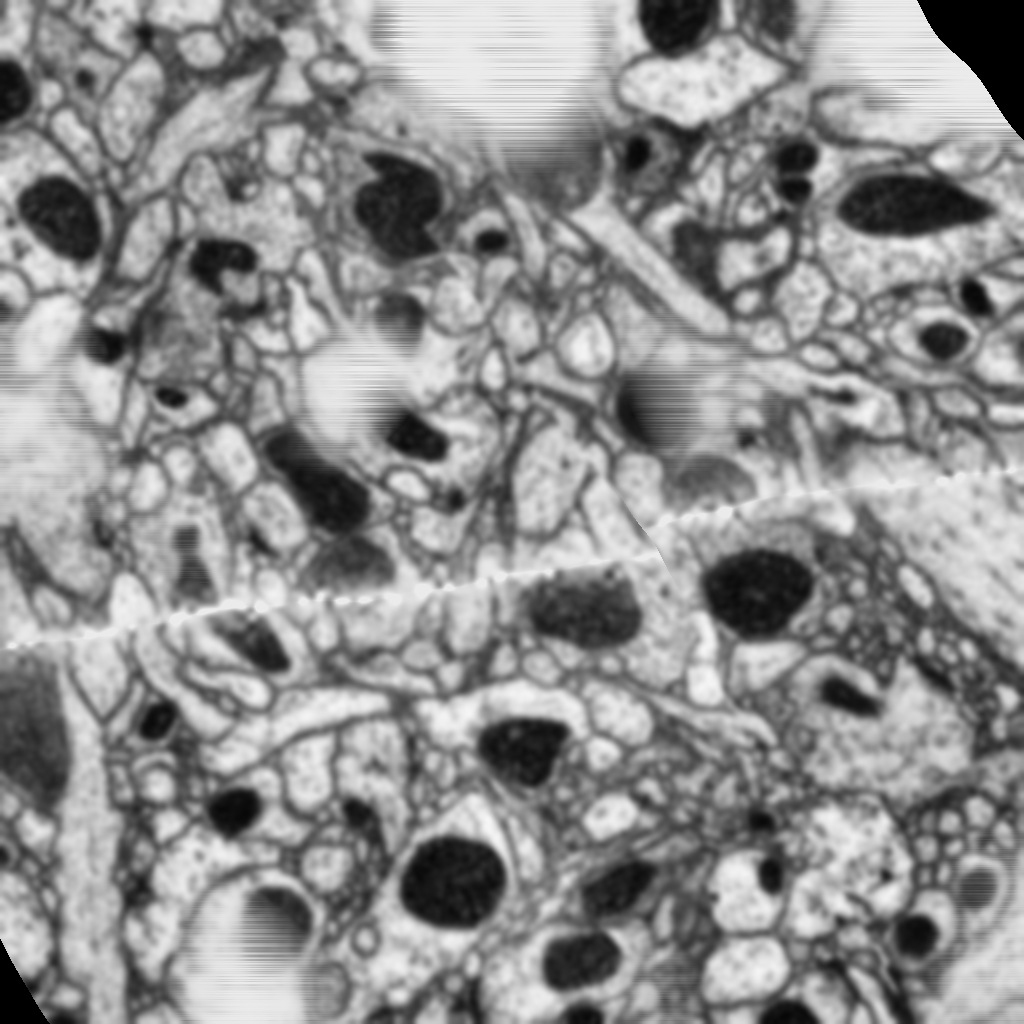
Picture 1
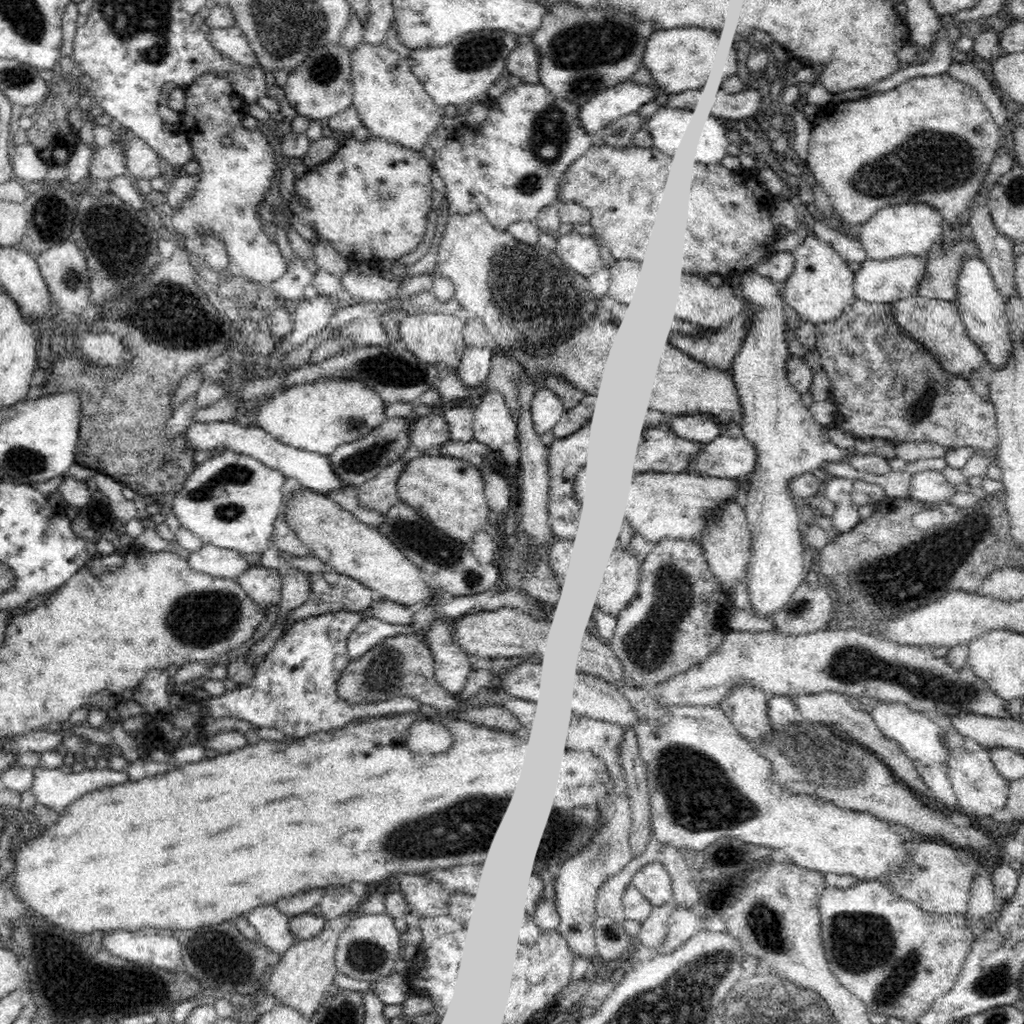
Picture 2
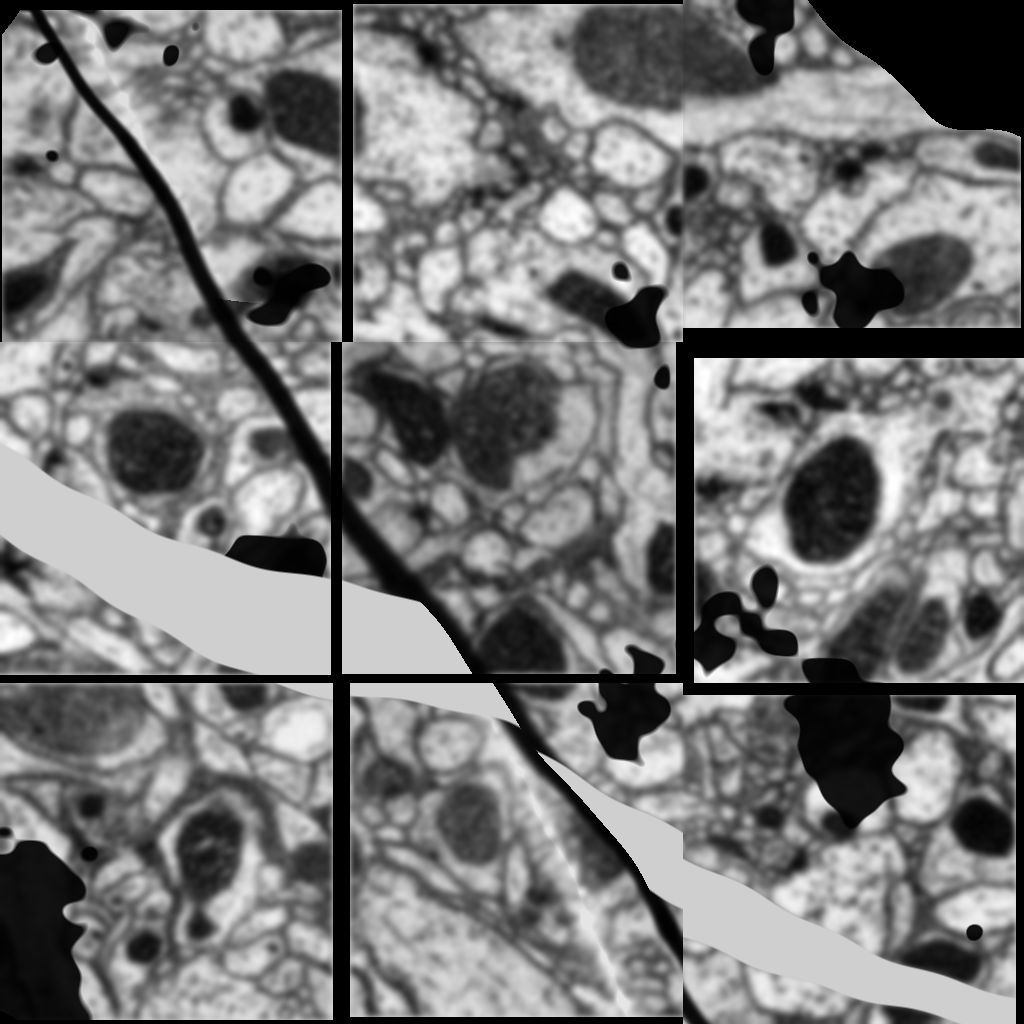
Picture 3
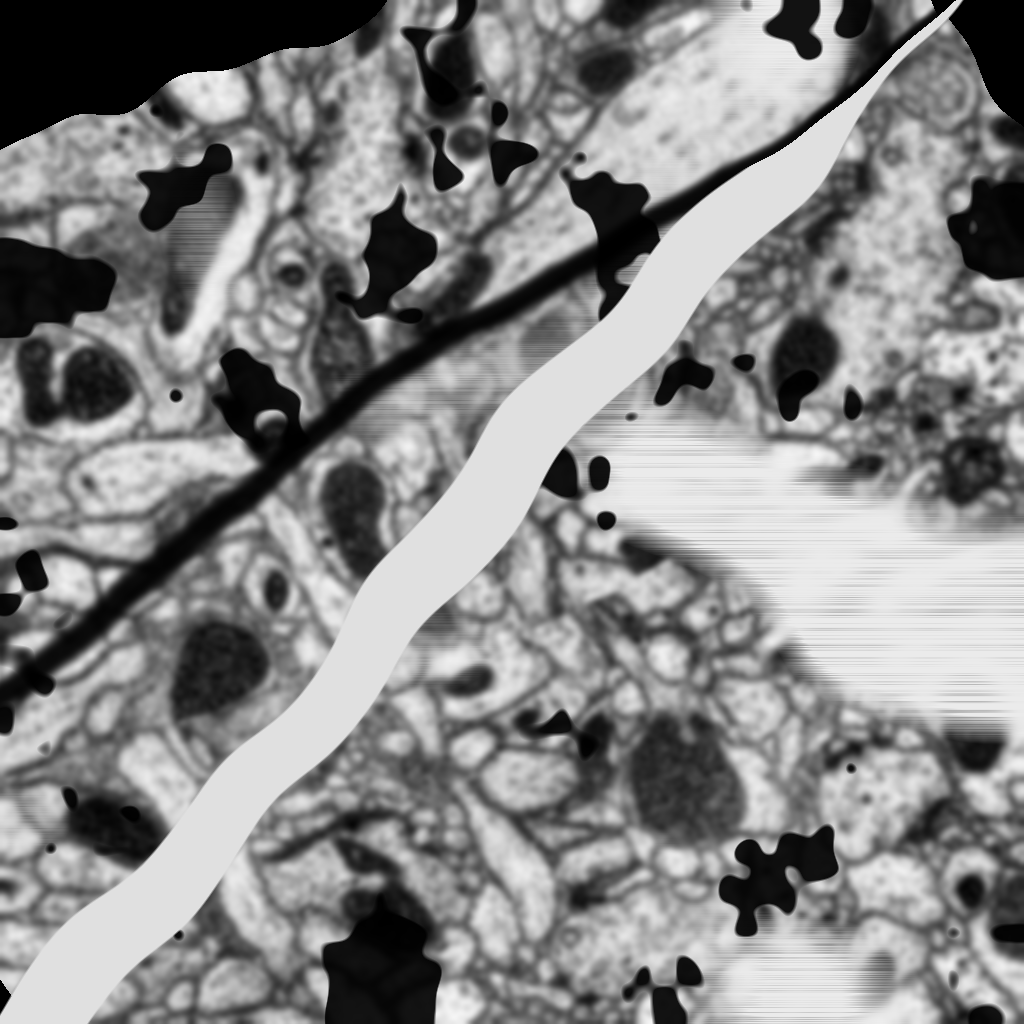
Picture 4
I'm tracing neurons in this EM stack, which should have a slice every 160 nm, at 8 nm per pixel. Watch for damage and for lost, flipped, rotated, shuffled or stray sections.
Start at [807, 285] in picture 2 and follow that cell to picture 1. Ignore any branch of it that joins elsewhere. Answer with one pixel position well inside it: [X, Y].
[226, 448]

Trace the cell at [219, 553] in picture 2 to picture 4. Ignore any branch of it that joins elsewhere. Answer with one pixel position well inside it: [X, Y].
[813, 420]

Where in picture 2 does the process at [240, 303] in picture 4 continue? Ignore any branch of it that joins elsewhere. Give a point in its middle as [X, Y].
[653, 930]

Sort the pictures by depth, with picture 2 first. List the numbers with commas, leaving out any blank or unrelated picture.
2, 4, 3, 1

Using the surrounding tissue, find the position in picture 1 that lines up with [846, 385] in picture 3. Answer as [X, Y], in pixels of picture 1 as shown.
[336, 854]

